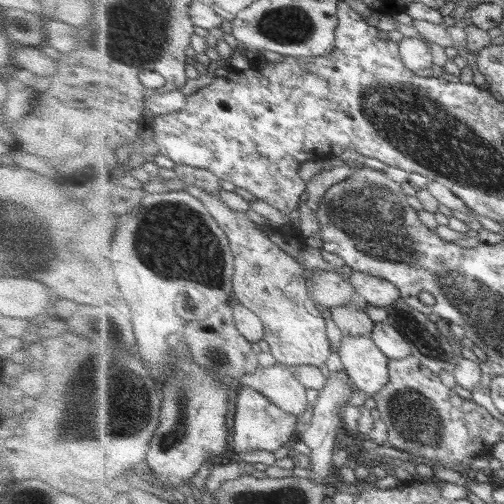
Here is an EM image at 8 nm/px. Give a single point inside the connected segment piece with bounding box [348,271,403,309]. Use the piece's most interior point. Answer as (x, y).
(379, 292)

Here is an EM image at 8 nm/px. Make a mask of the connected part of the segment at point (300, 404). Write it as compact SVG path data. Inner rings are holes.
M286 365L262 367L240 380L241 386L259 390L289 414L302 415L308 408L308 387Z

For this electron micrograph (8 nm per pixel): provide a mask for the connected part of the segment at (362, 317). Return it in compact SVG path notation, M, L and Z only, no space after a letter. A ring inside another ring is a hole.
M350 302L332 310L332 319L341 329L343 336L371 336L375 332L377 322L374 322L364 308Z

